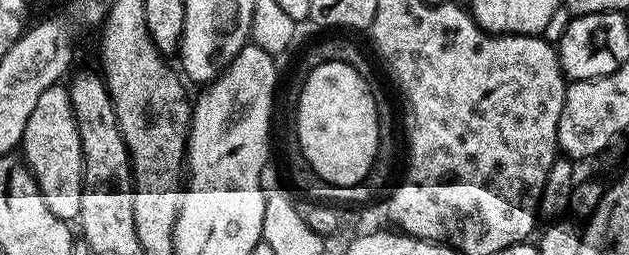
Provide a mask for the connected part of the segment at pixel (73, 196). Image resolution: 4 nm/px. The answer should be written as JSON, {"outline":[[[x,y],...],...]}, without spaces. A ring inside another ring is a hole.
{"outline":[[[57,83],[40,94],[32,109],[32,118],[28,118],[28,126],[24,126],[20,155],[36,178],[42,197],[48,202],[48,210],[61,220],[77,221],[82,193],[82,147],[69,87]]]}

